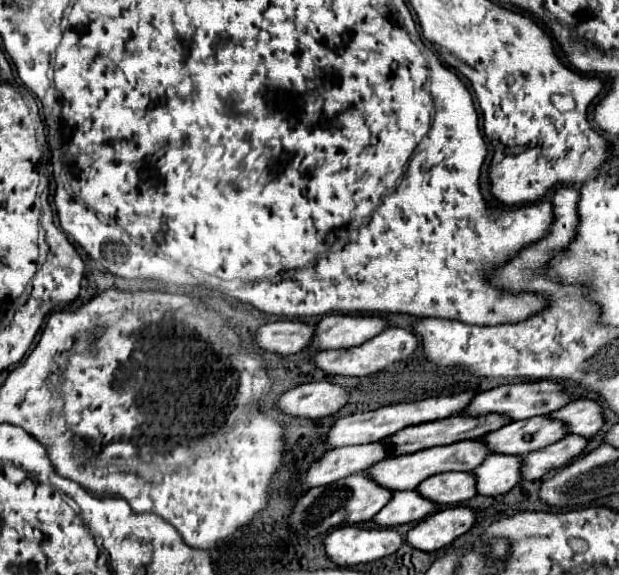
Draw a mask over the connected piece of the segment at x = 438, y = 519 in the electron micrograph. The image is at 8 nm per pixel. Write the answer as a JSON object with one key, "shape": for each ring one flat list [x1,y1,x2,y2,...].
{"shape":[[449,506,421,520,409,534,407,544,433,552,451,544,457,536,469,532,477,522,477,510,471,506]]}

